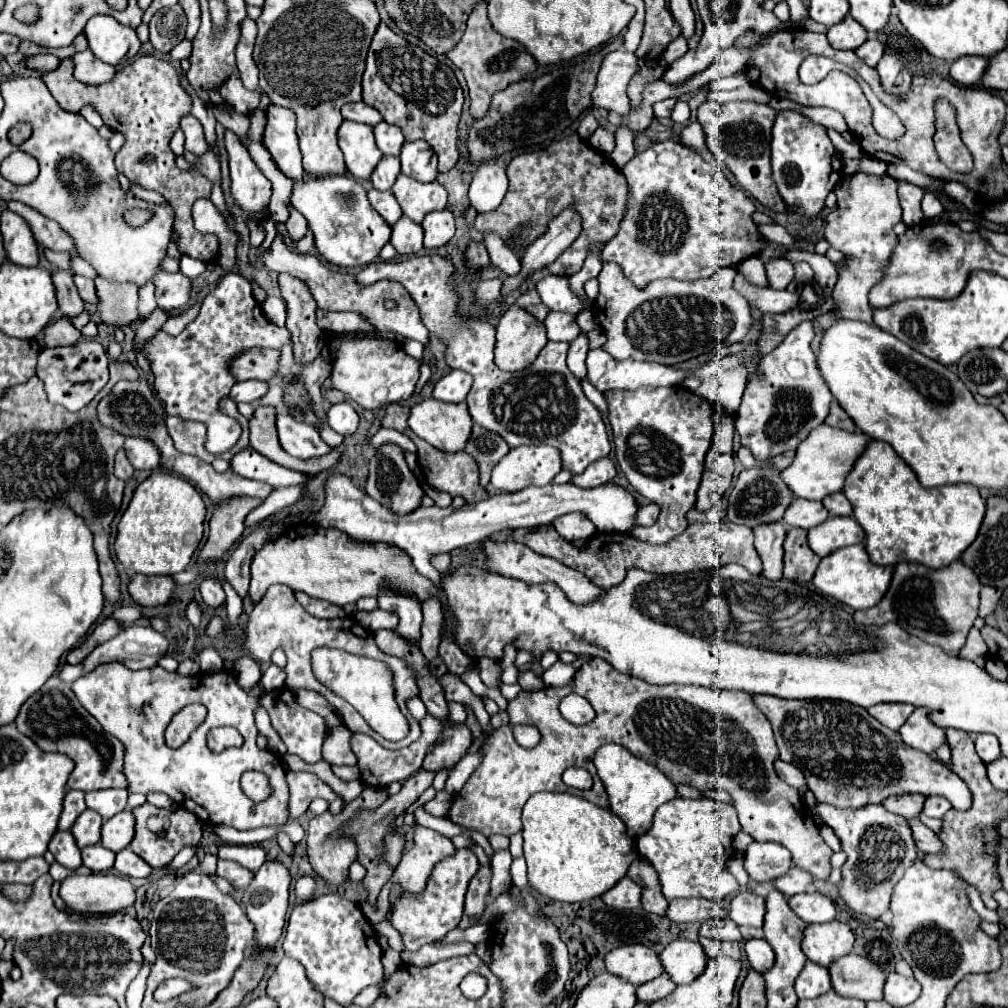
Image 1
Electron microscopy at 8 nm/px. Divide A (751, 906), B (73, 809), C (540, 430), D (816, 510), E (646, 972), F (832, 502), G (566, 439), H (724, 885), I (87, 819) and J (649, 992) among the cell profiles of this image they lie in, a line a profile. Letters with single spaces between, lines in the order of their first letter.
A
B
C G
D
E
F
H
I
J

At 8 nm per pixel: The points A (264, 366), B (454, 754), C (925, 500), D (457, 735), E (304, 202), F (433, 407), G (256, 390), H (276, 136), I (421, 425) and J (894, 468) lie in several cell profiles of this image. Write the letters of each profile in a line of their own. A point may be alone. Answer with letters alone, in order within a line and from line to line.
A
B D
C J
E
F I
G
H

